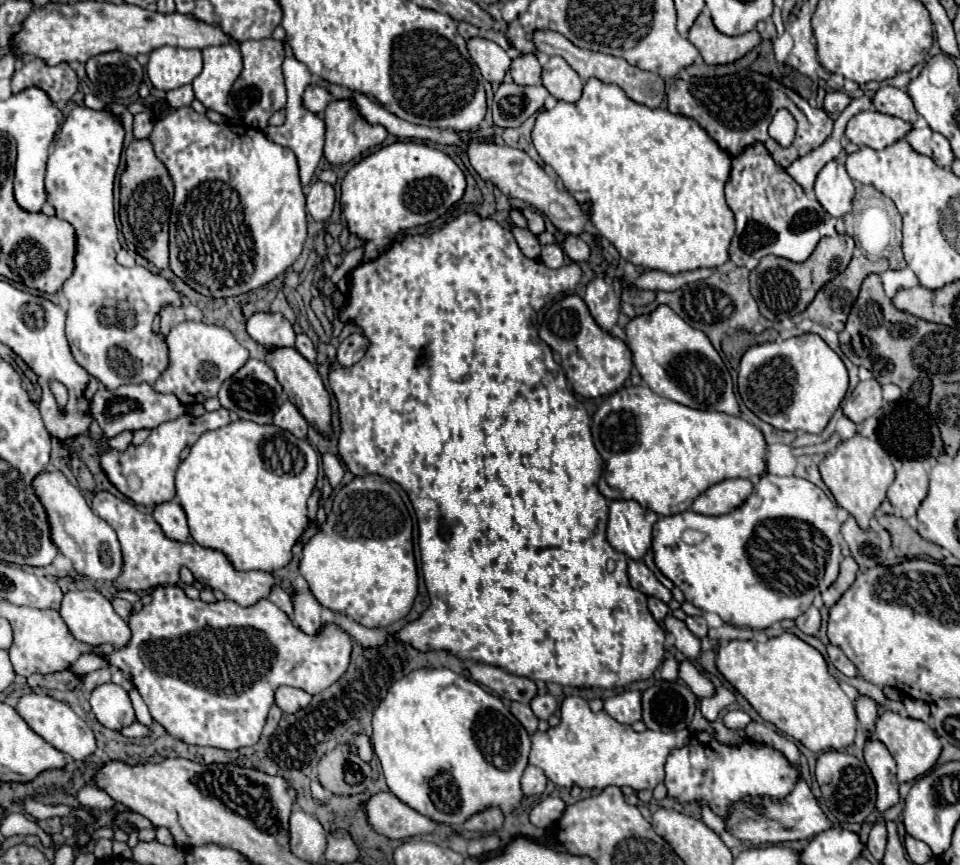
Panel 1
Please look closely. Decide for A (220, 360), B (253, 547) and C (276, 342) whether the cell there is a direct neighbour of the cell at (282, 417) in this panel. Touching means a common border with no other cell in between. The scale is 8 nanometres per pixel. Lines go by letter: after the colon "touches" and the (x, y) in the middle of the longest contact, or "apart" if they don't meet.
A: apart
B: touches (289, 431)
C: apart

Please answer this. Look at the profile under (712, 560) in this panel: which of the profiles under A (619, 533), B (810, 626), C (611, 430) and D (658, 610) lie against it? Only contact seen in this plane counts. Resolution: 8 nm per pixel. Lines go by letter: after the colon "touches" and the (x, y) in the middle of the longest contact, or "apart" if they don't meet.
A: touches (652, 532)
B: touches (804, 612)
C: touches (675, 513)
D: apart

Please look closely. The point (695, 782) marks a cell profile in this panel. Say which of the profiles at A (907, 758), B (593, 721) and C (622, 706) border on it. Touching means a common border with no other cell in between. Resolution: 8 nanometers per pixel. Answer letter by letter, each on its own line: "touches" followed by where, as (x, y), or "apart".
A: apart
B: touches (669, 755)
C: apart

